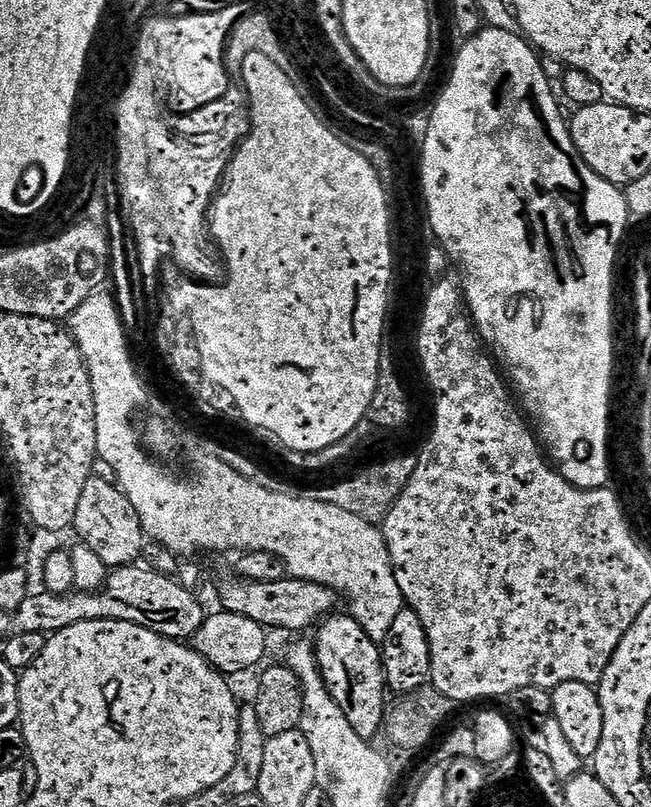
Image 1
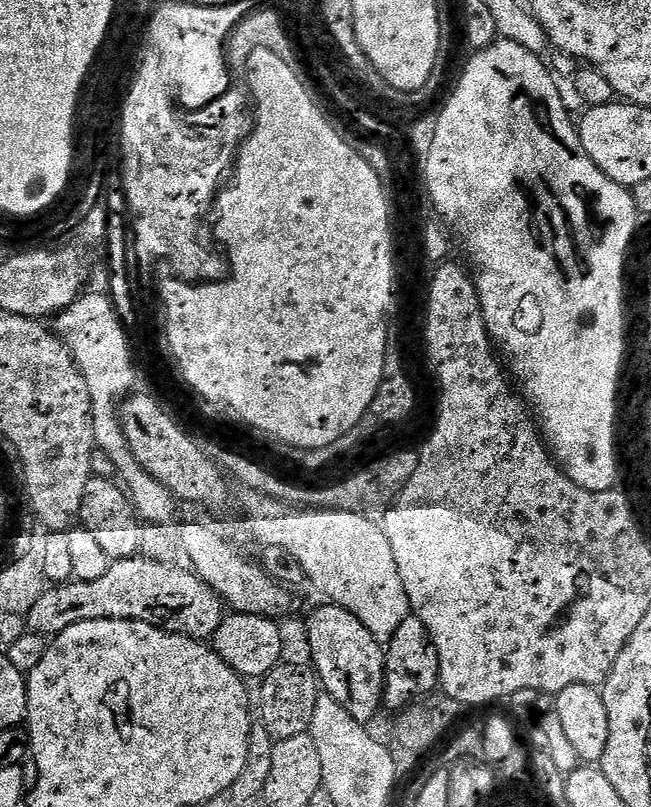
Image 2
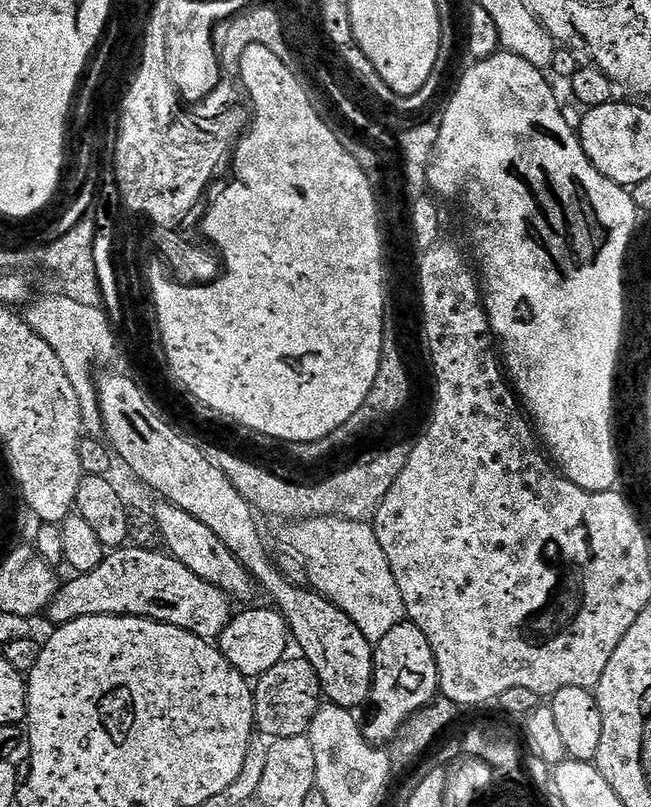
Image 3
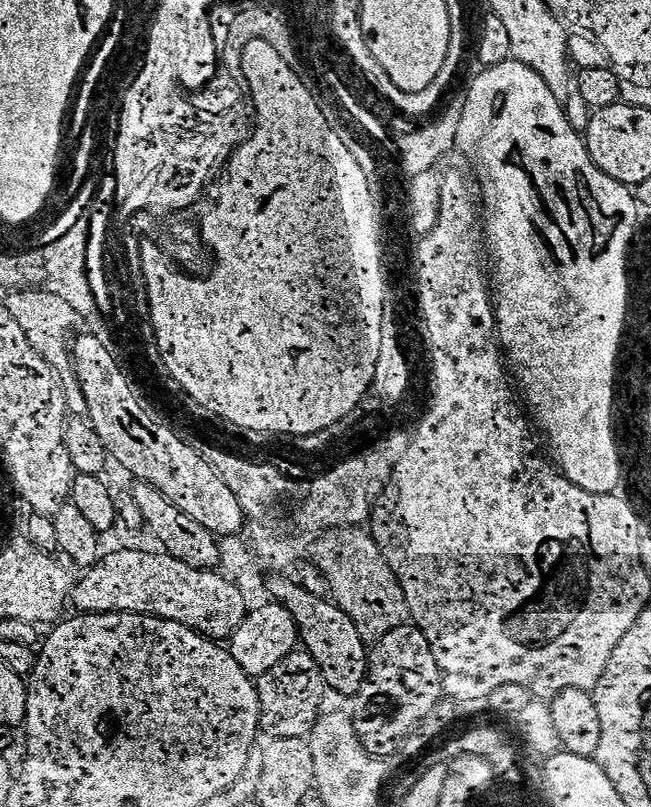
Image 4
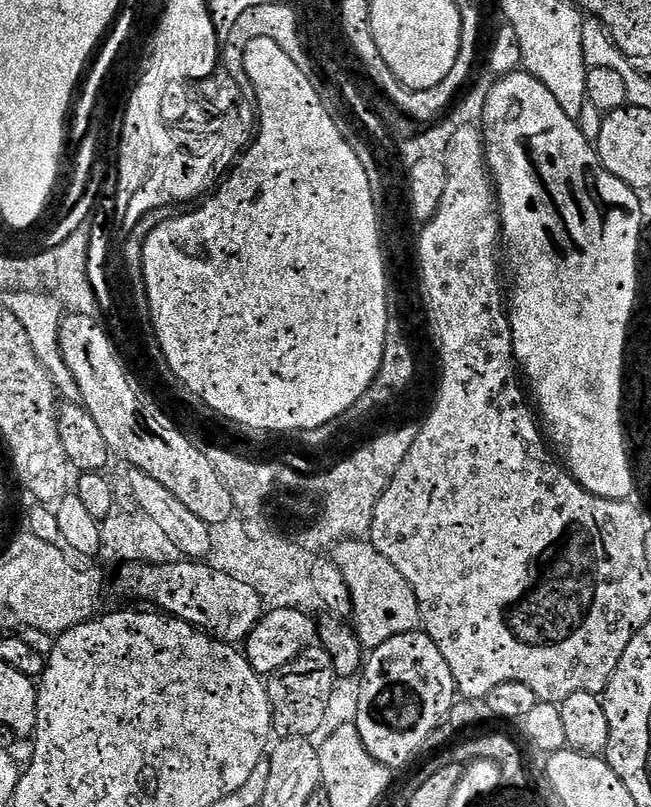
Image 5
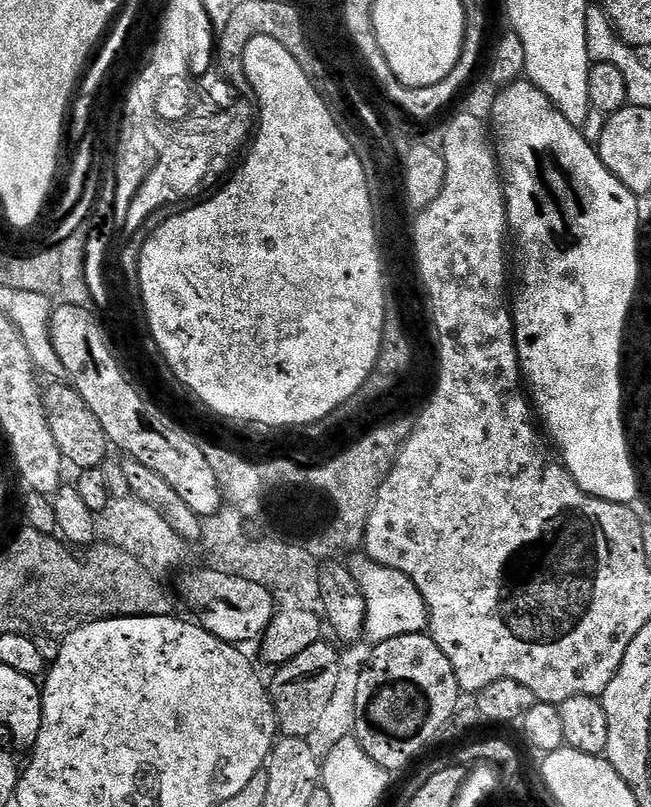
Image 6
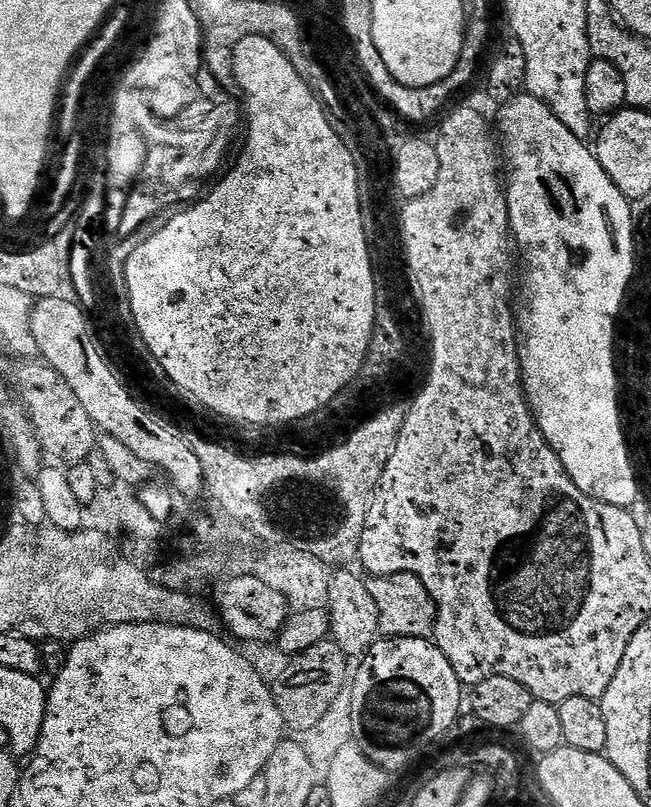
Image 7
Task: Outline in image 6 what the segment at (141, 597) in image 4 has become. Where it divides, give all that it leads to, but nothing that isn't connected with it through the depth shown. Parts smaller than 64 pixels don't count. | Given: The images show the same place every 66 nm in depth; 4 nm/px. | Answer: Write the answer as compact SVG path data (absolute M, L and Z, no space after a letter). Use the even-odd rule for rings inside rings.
M206 568L185 571L180 577L179 599L188 603L200 627L228 644L244 646L247 640L259 641L278 611L270 592L245 578L218 574Z

